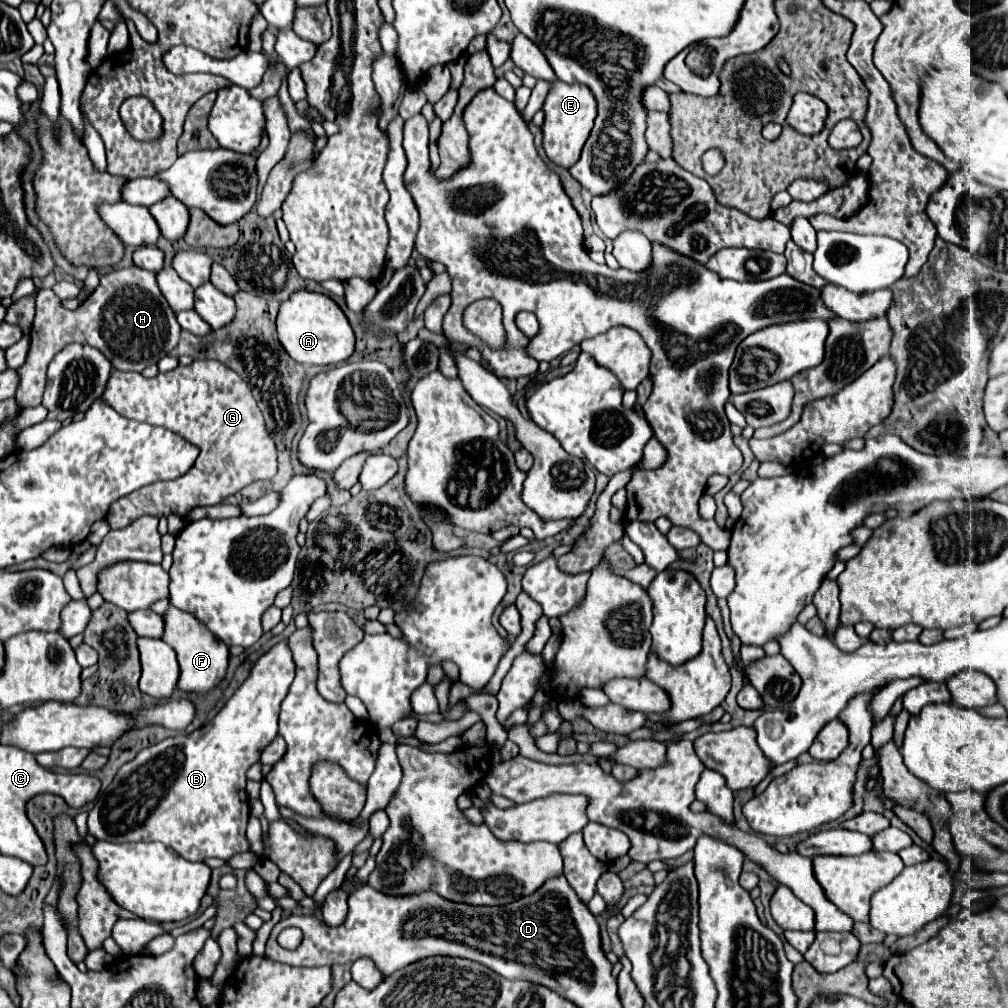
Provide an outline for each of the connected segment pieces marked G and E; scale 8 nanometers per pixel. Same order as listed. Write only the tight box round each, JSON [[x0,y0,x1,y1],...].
[[103,360,277,528],[541,82,597,168]]

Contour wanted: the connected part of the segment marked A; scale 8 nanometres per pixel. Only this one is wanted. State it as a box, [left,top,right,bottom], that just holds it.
[277,290,355,366]

